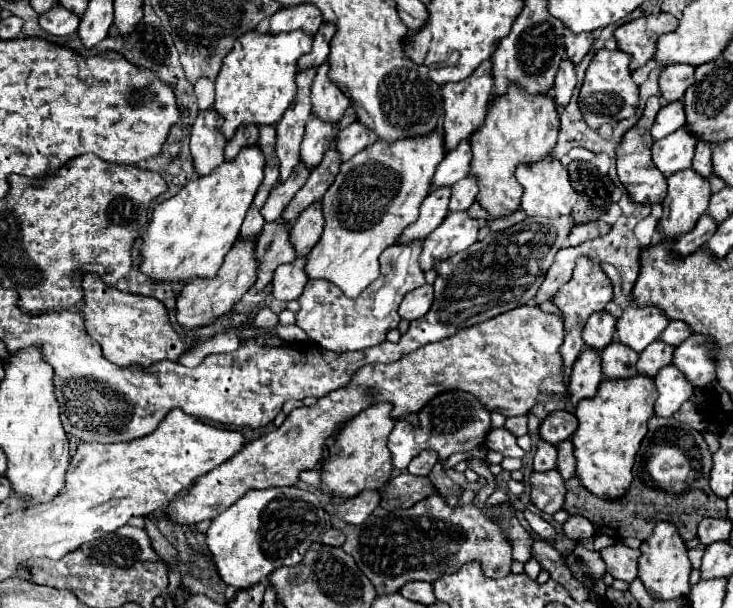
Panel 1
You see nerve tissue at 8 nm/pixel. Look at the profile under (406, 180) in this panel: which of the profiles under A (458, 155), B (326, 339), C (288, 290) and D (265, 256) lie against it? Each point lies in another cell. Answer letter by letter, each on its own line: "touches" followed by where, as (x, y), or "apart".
A: touches (436, 168)
B: touches (368, 285)
C: touches (304, 265)
D: touches (291, 242)

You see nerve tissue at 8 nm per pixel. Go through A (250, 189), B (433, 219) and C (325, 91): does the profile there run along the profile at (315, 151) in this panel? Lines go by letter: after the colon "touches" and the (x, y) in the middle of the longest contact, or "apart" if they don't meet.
A: apart
B: apart
C: touches (323, 120)

